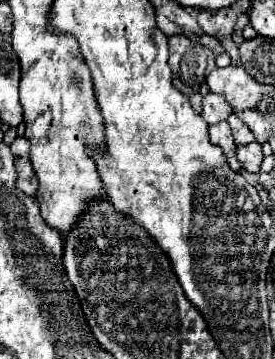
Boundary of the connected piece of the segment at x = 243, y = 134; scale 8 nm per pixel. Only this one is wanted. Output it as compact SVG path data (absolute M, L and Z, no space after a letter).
M231 115L231 117L227 119L227 123L229 123L229 127L231 127L231 133L233 133L233 139L235 139L237 145L247 145L247 143L255 141L253 133L247 129L247 125L243 125L243 121L239 121L239 117Z

